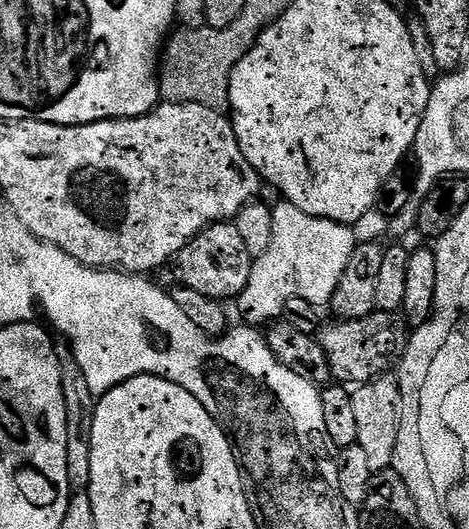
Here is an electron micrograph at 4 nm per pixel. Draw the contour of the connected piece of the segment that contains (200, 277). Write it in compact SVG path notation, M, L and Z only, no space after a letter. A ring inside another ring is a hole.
M217 223L202 230L188 246L177 253L174 258L176 277L181 286L194 291L202 291L202 295L225 299L224 297L239 298L241 291L250 279L253 258L246 251L246 242L238 235L235 223Z

